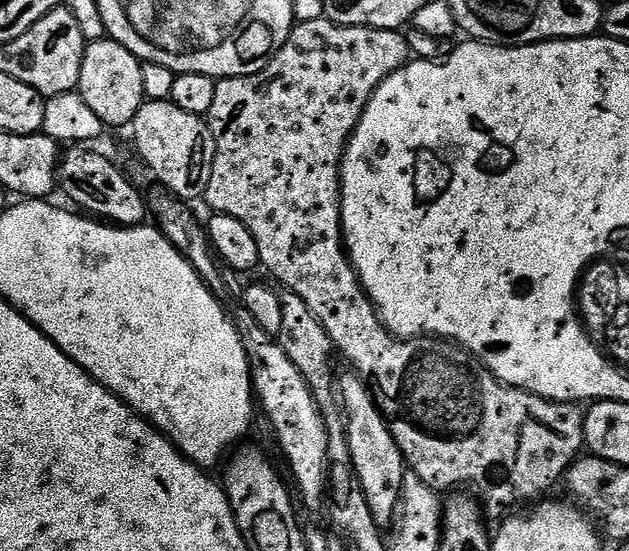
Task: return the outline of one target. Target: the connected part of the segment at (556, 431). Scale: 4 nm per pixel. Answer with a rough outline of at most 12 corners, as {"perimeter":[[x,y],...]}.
{"perimeter":[[296,22],[219,79],[209,211],[368,383],[407,469],[500,520],[581,457],[577,403],[395,338],[340,163],[400,30]]}

